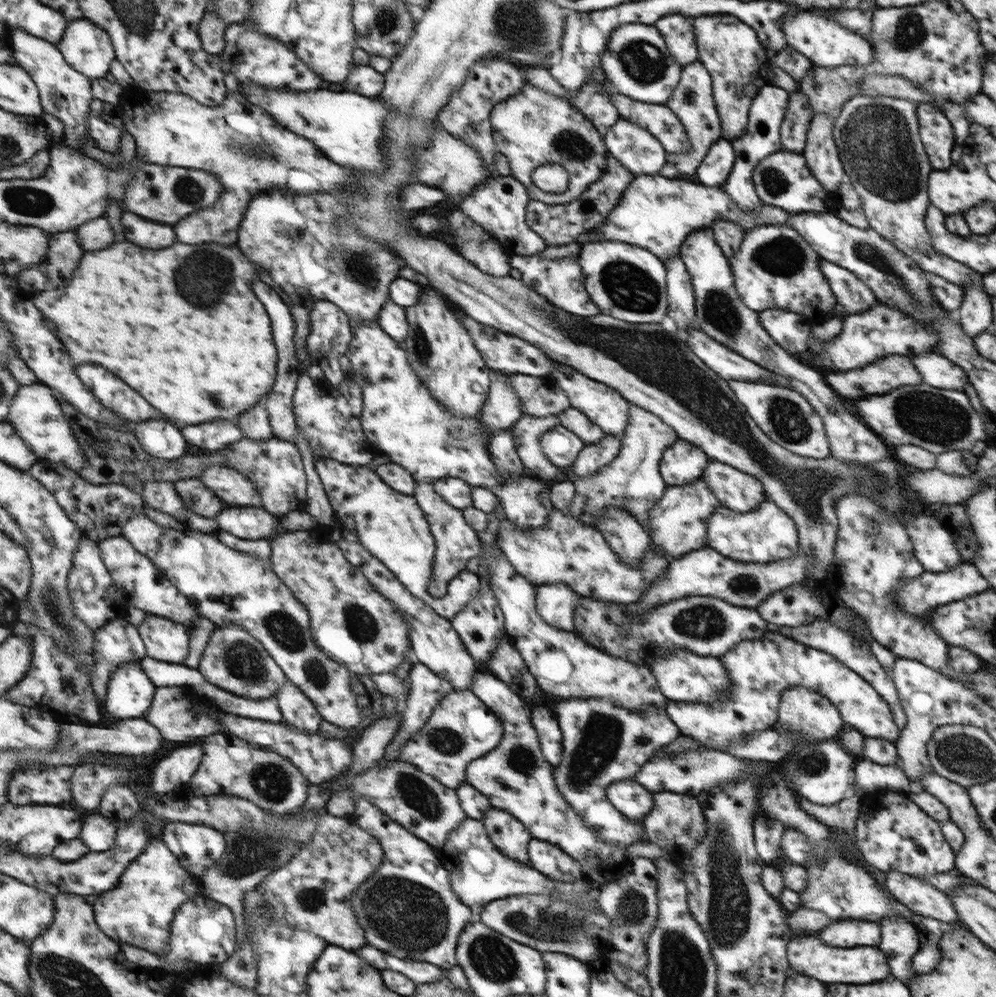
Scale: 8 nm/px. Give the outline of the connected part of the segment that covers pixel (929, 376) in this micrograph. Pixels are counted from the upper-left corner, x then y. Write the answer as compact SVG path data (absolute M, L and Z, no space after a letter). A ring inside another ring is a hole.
M925 351L910 357L915 370L922 375L922 383L935 389L963 392L968 378L950 359L935 351Z

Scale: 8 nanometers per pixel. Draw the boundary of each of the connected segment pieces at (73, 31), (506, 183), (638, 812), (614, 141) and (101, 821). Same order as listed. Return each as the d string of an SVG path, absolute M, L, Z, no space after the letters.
M87 18L69 22L58 48L75 70L90 79L105 78L118 60L110 34Z
M493 176L488 180L483 180L481 185L475 185L473 191L458 202L458 209L487 231L510 256L531 256L545 250L546 244L535 231L526 225L527 203L528 196L525 188L513 177Z
M633 779L612 782L607 788L607 798L628 819L641 820L653 804L652 792Z
M620 118L610 128L602 130L607 153L630 173L634 175L654 175L665 164L666 156L664 147L649 131L643 130L637 123L632 123Z
M93 813L91 818L85 818L80 839L93 852L105 852L115 846L117 836L116 821L112 818Z

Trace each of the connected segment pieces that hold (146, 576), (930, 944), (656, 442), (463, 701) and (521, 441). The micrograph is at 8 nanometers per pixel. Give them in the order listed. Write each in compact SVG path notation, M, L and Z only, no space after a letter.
M121 536L108 538L100 543L102 559L110 570L114 583L123 592L125 601L130 606L140 608L150 614L165 617L185 626L193 627L199 617L205 617L161 571L155 563L141 554L130 540Z
M918 916L913 924L915 931L919 930L919 952L916 952L912 958L913 971L915 973L927 974L936 969L940 959L939 936L941 936L941 924L933 918Z
M630 404L630 423L619 439L618 454L609 465L586 477L574 478L574 497L568 504L569 516L581 526L593 528L593 522L599 515L615 507L626 510L639 526L647 530L647 513L661 500L666 490L667 484L660 471L662 455L674 444L677 435L651 412Z
M453 689L443 702L435 707L431 722L403 742L396 756L397 761L411 763L420 771L438 779L443 786L457 790L465 780L465 767L471 760L485 756L501 740L502 726L482 699L469 689Z
M522 415L509 429L515 443L515 453L523 466L524 478L543 478L551 485L561 477L562 468L549 462L539 448L539 439L543 433L560 425L557 416L533 417Z

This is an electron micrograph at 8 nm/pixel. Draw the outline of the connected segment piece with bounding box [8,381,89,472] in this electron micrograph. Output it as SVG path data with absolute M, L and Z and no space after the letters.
M36 381L30 386L22 386L11 404L11 414L8 423L15 427L21 437L29 447L37 453L41 460L48 459L57 464L62 463L69 470L79 472L86 467L87 457L83 454L81 444L77 442L69 422L63 418L59 400L55 399L54 390L49 386Z

